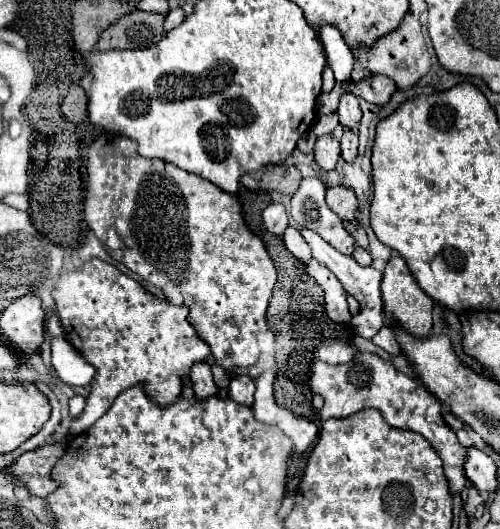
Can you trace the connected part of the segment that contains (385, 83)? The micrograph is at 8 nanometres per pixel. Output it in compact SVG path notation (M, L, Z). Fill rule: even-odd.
M370 76L354 86L354 96L364 96L368 102L384 106L392 98L392 94L398 90L398 86L388 80L386 76Z

